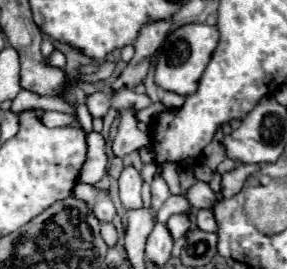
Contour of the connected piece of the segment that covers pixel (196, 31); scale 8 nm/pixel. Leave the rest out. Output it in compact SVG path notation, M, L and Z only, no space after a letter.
M186 24L186 26L180 26L178 30L170 32L158 52L156 74L154 74L156 86L162 90L176 92L180 96L194 94L198 88L198 80L200 80L204 68L208 66L210 56L216 50L216 46L218 46L218 28L216 26Z

